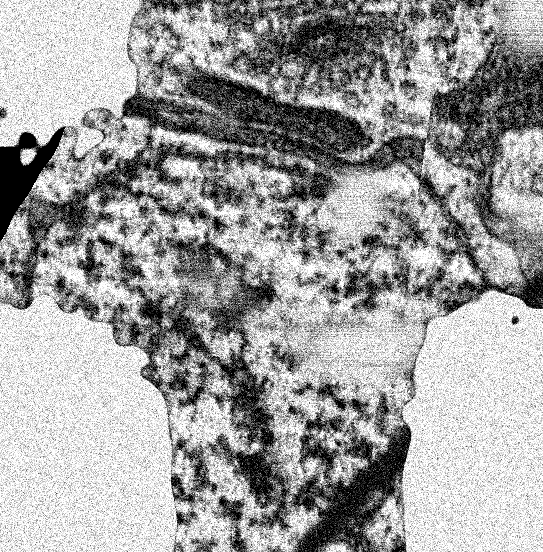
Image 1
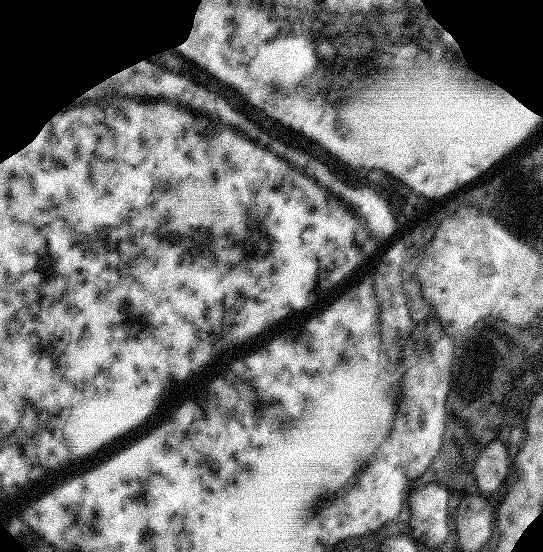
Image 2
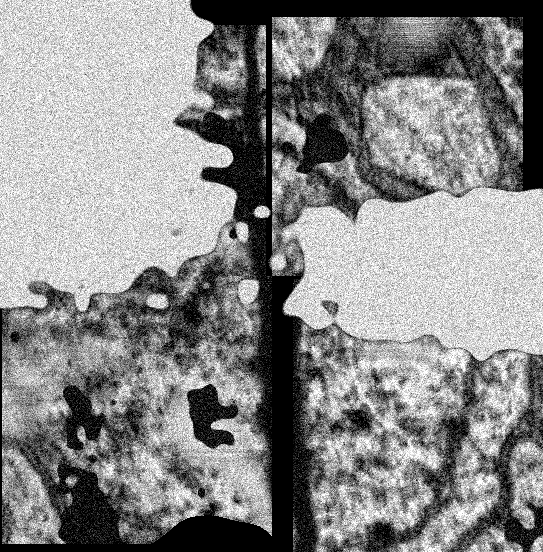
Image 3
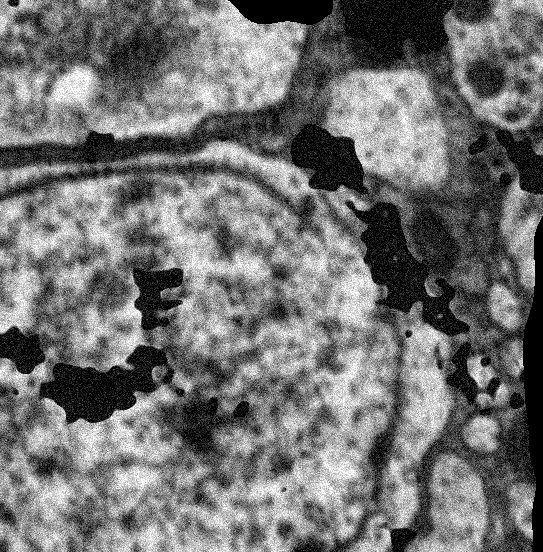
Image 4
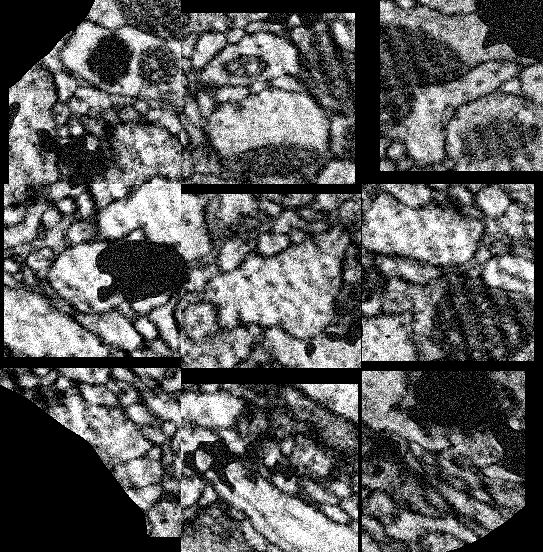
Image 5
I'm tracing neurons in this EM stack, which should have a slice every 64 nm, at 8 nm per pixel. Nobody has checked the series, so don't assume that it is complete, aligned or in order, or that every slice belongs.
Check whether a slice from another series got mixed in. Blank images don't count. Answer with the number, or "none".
5

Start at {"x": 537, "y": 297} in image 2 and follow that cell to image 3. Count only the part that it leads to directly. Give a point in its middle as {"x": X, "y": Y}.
{"x": 427, "y": 129}

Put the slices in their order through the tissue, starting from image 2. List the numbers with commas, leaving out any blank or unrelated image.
2, 4, 3, 1

